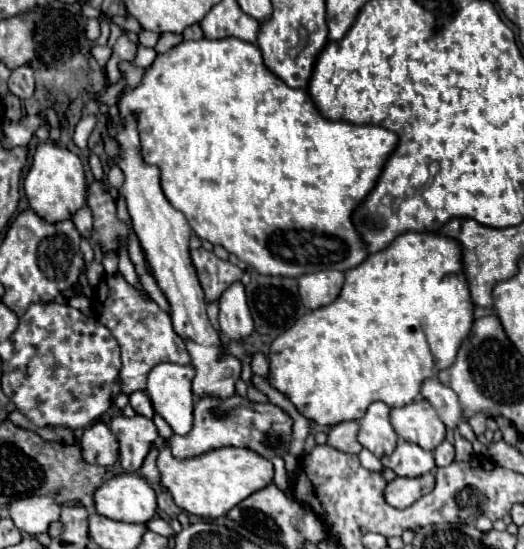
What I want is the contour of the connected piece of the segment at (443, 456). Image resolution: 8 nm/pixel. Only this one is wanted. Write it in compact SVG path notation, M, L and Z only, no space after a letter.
M444 440L440 446L434 448L434 460L436 460L436 466L448 466L454 462L454 446Z

